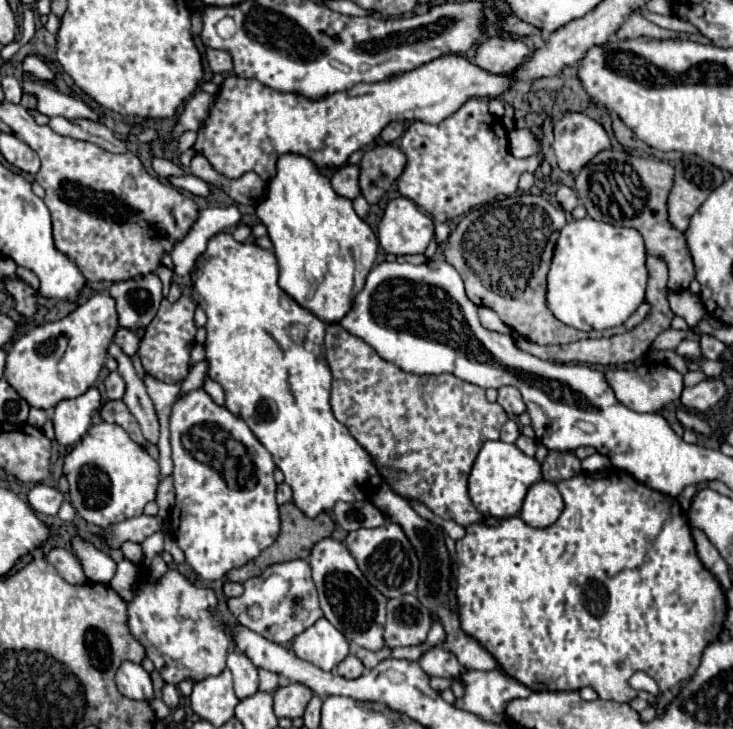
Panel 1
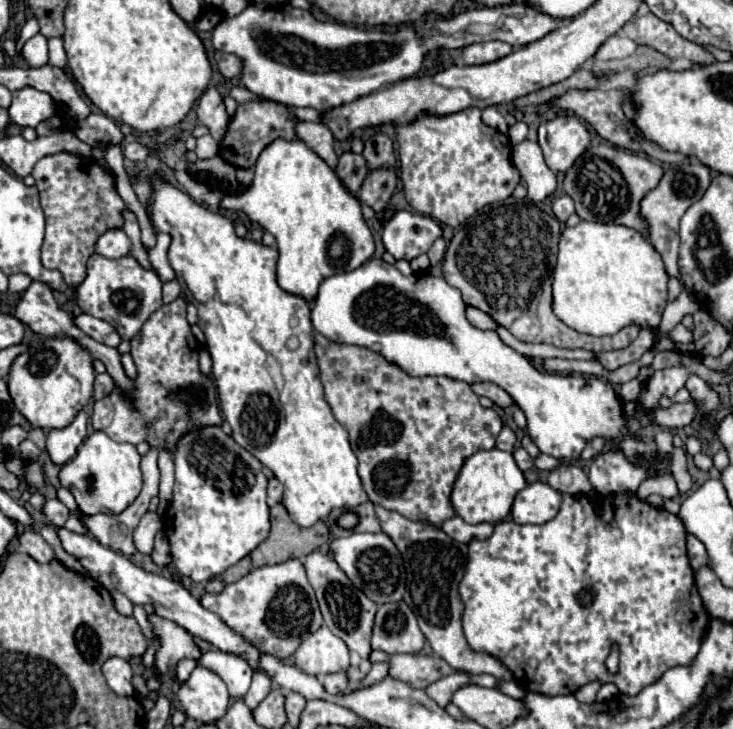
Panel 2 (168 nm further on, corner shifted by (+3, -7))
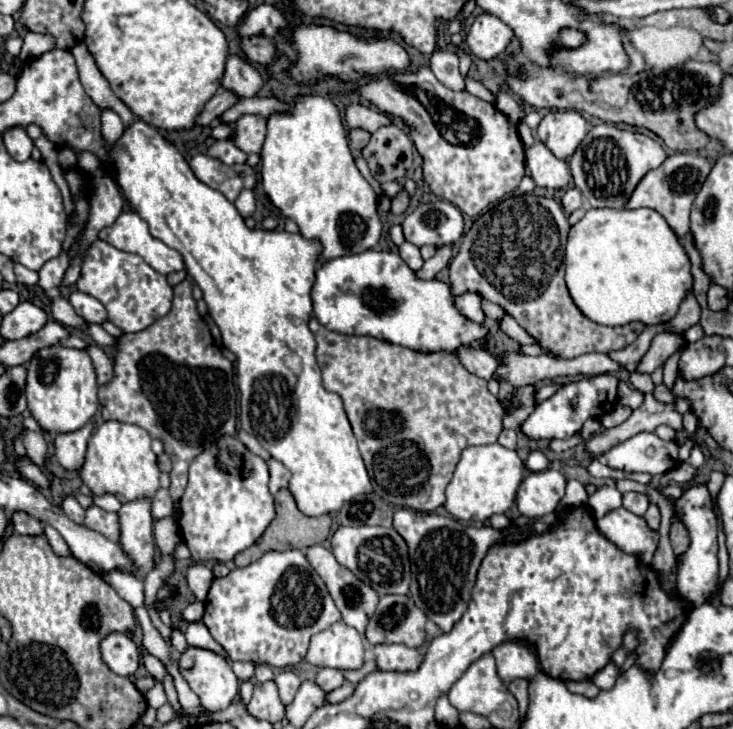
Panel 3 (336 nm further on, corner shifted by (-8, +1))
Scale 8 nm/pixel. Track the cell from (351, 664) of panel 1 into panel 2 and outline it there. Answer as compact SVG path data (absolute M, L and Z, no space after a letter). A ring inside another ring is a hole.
M345 672L327 674L321 682L323 682L323 688L325 688L329 694L341 694L341 692L345 692L345 690L347 690L347 686L349 686Z

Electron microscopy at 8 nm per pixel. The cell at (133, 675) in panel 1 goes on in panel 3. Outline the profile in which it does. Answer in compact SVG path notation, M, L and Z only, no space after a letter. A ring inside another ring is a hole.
M114 632L100 644L102 658L108 668L118 676L132 676L140 664L140 652L130 636Z

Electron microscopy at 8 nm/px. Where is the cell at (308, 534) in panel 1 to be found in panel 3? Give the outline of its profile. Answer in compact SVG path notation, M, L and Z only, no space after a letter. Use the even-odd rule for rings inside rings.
M280 490L276 494L276 518L272 520L272 524L266 528L264 536L248 550L240 552L234 562L238 568L242 566L248 566L252 564L258 556L262 556L264 552L270 552L270 550L292 550L292 548L298 548L298 550L304 550L304 548L310 548L314 544L322 544L328 534L330 534L330 526L332 526L332 518L328 514L320 516L320 518L310 518L310 516L304 516L298 508L296 508L296 502L290 494L290 490Z

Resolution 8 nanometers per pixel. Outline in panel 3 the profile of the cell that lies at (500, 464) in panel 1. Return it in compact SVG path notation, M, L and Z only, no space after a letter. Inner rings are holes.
M502 444L470 446L462 452L462 458L454 470L454 478L446 488L444 508L466 522L484 522L492 514L504 514L516 500L518 486L524 478L524 462L516 450L504 448Z

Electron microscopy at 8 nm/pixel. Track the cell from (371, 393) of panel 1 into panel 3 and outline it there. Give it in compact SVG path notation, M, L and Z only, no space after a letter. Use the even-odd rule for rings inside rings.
M316 318L310 320L310 330L316 338L316 360L322 370L324 388L340 394L344 410L358 438L360 454L372 478L376 494L394 506L410 506L418 512L434 512L446 504L446 486L452 480L460 454L468 446L492 444L504 430L504 406L498 396L492 396L486 382L472 376L456 354L436 352L422 354L404 346L396 346L370 336L346 336L324 328ZM402 444L408 446L402 446ZM390 448L390 454L378 454Z

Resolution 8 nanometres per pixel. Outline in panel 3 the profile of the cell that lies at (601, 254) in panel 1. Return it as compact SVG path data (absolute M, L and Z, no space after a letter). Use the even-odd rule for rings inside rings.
M590 208L580 222L570 228L566 254L566 286L578 310L592 322L602 326L622 326L630 322L644 322L646 326L658 326L672 320L678 312L680 302L692 288L690 260L676 240L666 220L648 208L638 210L612 210L612 208Z

